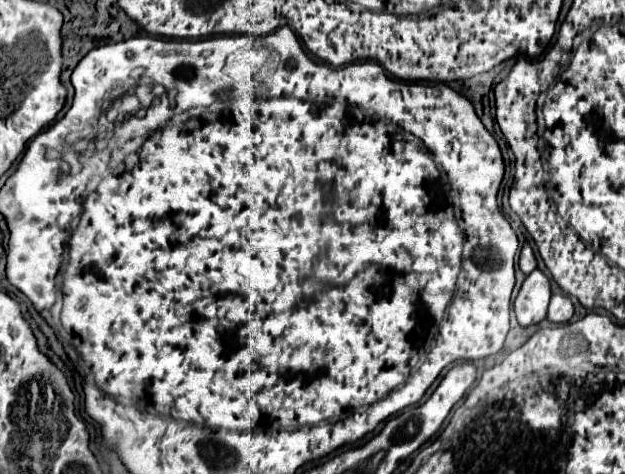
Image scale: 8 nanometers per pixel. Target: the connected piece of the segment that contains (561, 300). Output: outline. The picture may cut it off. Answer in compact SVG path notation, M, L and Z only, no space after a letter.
M552 295L550 307L548 307L548 321L550 323L568 323L572 317L572 301L566 295Z

